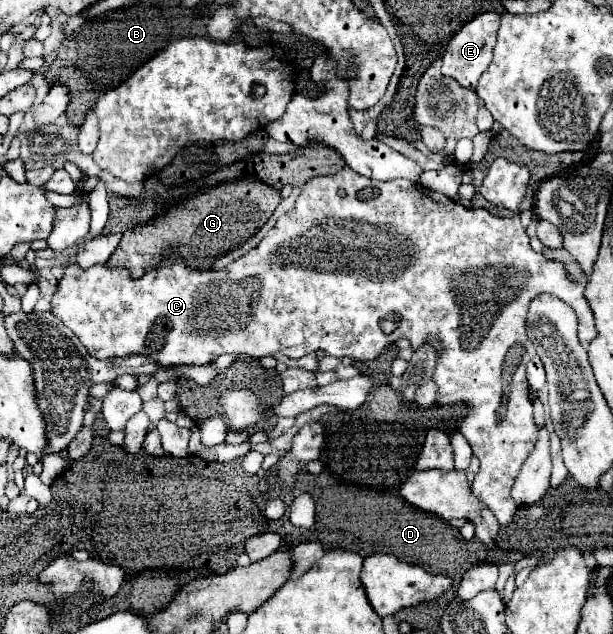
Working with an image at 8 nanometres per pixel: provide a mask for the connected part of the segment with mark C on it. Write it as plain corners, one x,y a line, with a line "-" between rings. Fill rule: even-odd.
344,166
332,176
318,176
312,178
304,190
300,192
296,206
278,218
276,226
262,238
262,242
252,248
248,254
238,258
236,262
228,264
222,270
192,270
188,268
176,254
170,254
166,264
160,268
148,270
138,280
130,278
130,272
126,268
110,270
106,266
94,266
94,268
78,268
78,264
70,264
64,270
64,276
58,282
58,288
52,296
52,312
80,338
80,342
88,348
88,352
96,358
110,358
110,356
132,356
132,354
146,354
160,366
174,366
174,364
208,364
220,354
248,354
252,358
272,356
274,352
282,352
288,358
302,358
310,352
324,350
330,356
344,358
350,356
352,360
372,360
374,352
376,356
384,350
386,344
396,342
400,338
408,338
412,348
420,348
424,344
430,344
436,354
436,370
434,370
434,382
438,384
436,400
438,404
466,404
468,416
460,422
460,428
464,428
464,436
472,446
474,456
480,460
480,470
472,482
472,494
484,502
484,506
496,516
500,526
506,526
512,522
518,506
510,496
510,488
520,472
520,466
528,458
528,454
534,450
536,438
538,438
538,426
534,422
534,410
532,400
528,392
528,380
526,380
526,364
536,356
536,350
532,342
526,336
526,314
532,298
540,294
554,294
560,300
564,300
568,306
574,308
578,318
578,338
580,342
588,344
596,338
596,326
592,318
592,310
588,306
588,300
584,298
584,288
588,282
588,274
582,274
580,280
574,280
564,262
548,260
544,254
538,254
530,248
530,236
526,234
521,224
520,215
514,214
512,218
498,218
482,208
466,208
454,200
450,200
444,194
432,192
428,188
422,188
420,184
408,182
408,180
392,180
392,182
374,182
366,176
356,174
350,170
350,166
-
338,188
348,188
348,196
340,198
-
366,250
374,250
374,258
366,258
-
506,410
520,410
518,418
506,418

